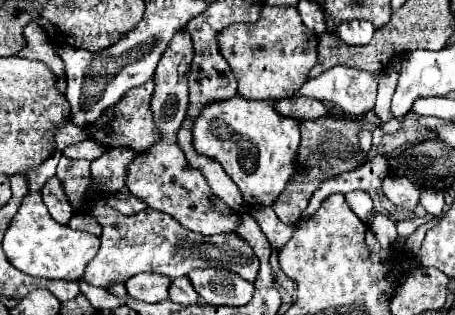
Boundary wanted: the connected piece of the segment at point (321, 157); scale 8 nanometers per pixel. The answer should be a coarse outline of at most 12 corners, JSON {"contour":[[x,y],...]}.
{"contour":[[324,115],[300,123],[300,163],[274,203],[294,225],[316,187],[360,167],[366,157],[348,145],[374,123]]}

